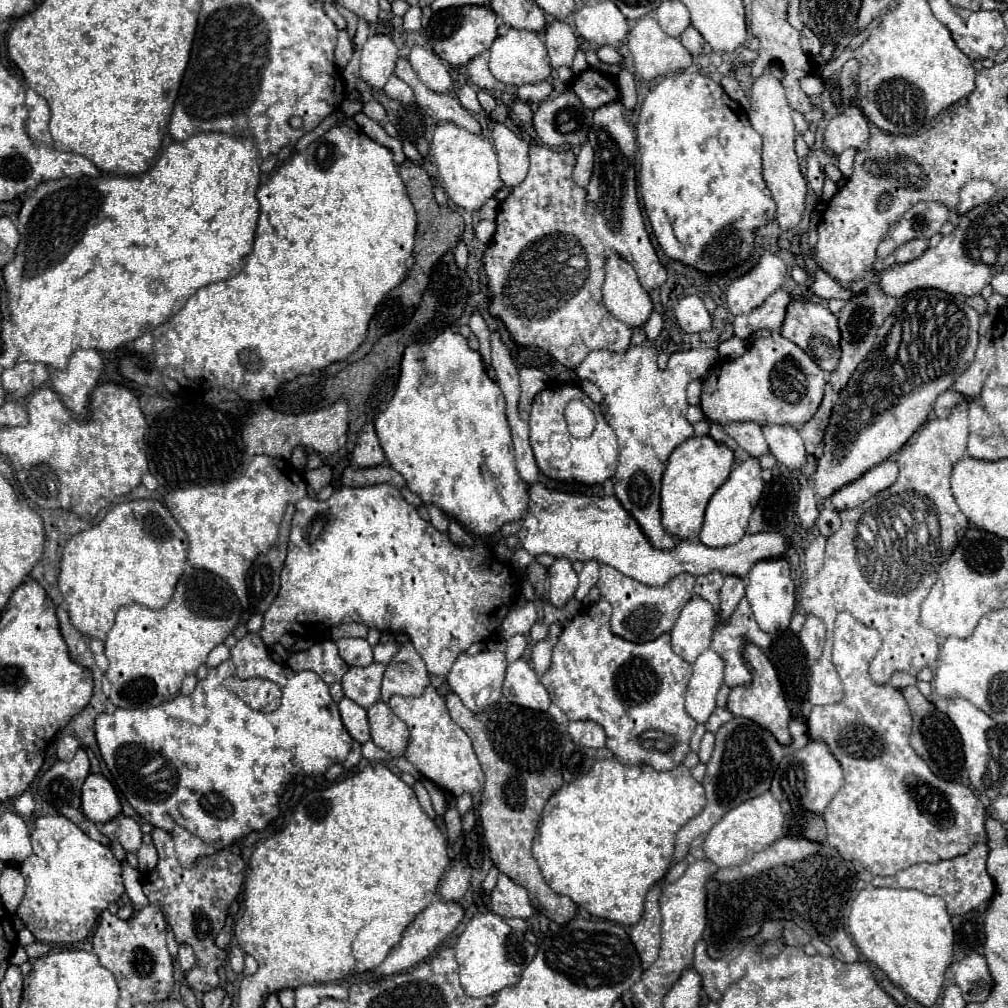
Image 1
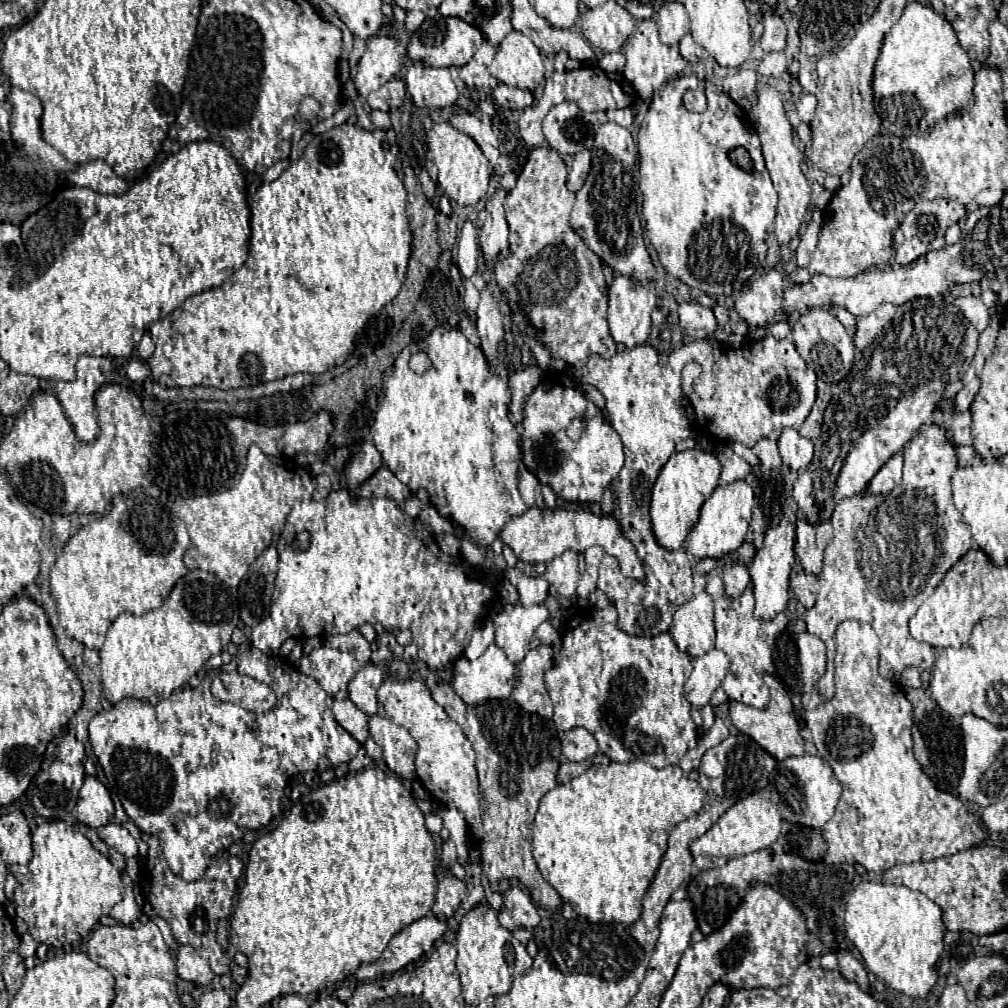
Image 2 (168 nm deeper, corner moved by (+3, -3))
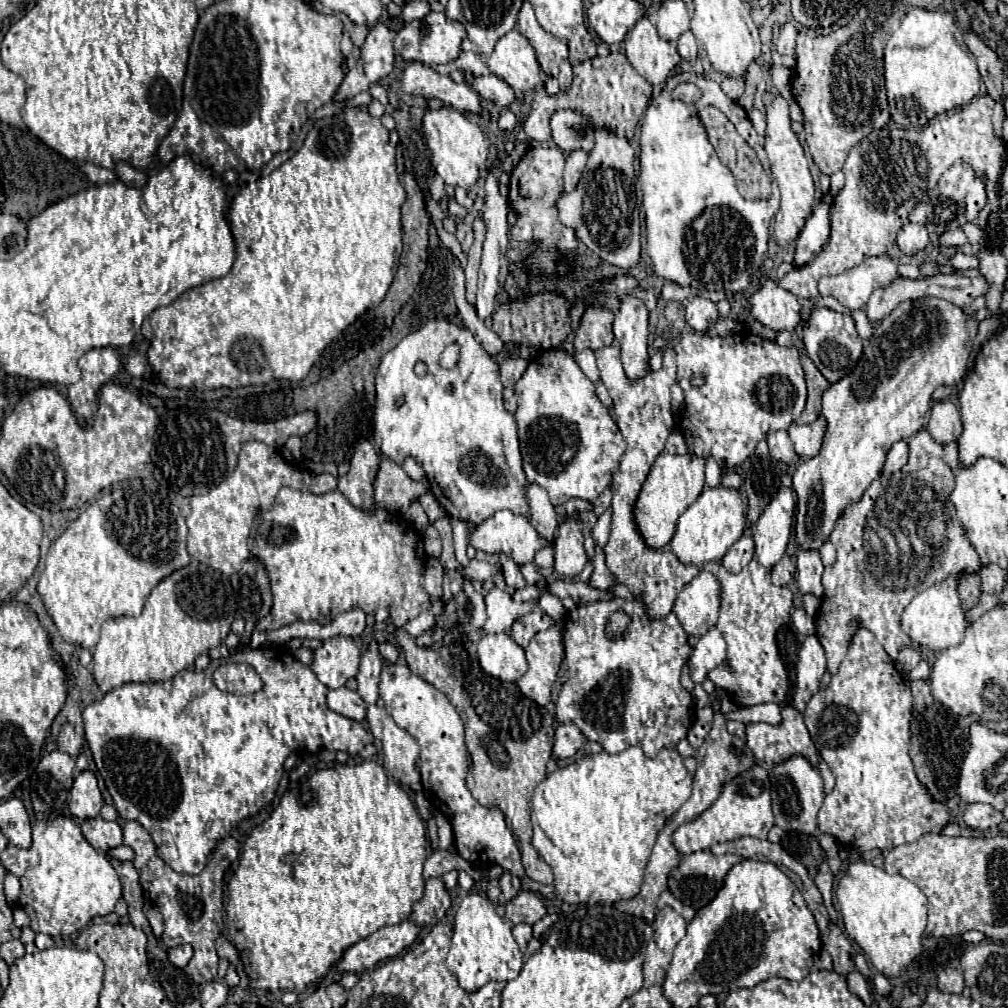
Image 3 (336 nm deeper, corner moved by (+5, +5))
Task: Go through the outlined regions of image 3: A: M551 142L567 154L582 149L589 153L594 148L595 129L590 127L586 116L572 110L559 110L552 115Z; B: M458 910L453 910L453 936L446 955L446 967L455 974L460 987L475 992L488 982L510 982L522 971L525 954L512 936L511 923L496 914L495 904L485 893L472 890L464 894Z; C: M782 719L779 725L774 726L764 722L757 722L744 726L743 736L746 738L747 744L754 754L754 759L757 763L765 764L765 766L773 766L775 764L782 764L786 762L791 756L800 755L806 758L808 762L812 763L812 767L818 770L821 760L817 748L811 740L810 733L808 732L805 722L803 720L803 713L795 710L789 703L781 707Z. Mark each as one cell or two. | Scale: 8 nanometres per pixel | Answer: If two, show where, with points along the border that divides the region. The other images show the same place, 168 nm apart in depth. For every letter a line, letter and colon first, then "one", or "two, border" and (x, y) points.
A: one
B: one
C: one

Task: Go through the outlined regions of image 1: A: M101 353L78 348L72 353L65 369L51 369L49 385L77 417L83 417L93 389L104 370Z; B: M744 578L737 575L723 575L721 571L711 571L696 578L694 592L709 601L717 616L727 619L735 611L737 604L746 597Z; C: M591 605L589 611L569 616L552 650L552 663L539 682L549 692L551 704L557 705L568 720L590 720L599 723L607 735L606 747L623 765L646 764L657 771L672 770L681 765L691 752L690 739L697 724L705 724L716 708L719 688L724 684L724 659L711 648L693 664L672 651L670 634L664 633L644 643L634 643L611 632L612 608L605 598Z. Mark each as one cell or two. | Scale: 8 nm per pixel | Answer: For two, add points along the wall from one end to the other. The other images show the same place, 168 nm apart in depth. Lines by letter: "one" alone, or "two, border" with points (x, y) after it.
A: one
B: two, border (725, 576), (719, 586), (719, 610)
C: two, border (692, 664), (692, 671), (686, 683), (683, 705), (684, 710), (697, 723)

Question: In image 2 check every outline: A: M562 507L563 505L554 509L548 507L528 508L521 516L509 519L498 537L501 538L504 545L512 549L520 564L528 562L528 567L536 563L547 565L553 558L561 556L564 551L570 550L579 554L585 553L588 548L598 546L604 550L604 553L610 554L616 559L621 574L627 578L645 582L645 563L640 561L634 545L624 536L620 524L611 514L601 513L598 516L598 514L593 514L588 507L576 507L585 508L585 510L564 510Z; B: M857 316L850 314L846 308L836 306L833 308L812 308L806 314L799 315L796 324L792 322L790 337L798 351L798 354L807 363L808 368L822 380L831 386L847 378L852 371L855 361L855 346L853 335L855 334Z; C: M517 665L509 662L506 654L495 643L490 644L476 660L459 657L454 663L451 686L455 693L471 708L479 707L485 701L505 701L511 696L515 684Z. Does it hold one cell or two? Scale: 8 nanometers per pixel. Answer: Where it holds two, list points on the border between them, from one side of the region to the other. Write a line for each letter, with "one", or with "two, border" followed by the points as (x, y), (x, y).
A: one
B: two, border (832, 308), (833, 315), (852, 336)
C: one

